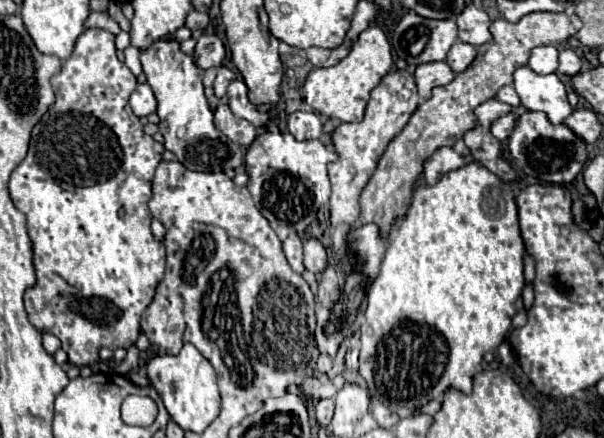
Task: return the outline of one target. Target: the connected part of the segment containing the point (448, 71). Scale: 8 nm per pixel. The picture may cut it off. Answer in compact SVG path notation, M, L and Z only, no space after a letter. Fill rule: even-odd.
M440 60L440 62L426 62L426 64L420 64L416 68L414 78L416 78L418 94L422 98L430 98L430 90L434 86L448 84L454 78L454 72L452 72L452 68L444 60Z

